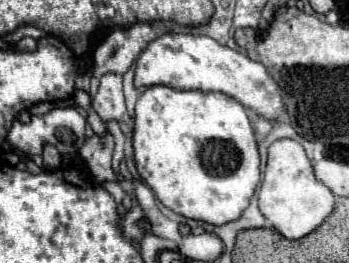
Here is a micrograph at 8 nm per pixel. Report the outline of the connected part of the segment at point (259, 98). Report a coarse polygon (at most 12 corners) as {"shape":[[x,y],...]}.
{"shape":[[164,33],[134,87],[220,91],[268,121],[286,111],[262,63],[206,35]]}

